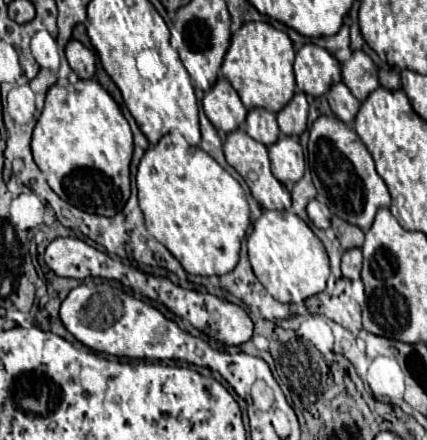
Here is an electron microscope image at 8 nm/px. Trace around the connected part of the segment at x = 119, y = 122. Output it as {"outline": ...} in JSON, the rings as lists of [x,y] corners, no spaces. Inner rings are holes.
{"outline":[[[78,79],[76,83],[54,83],[44,101],[44,109],[36,121],[32,135],[32,153],[38,169],[46,175],[52,191],[74,207],[104,217],[116,215],[130,197],[130,159],[132,131],[118,103],[96,79]]]}

